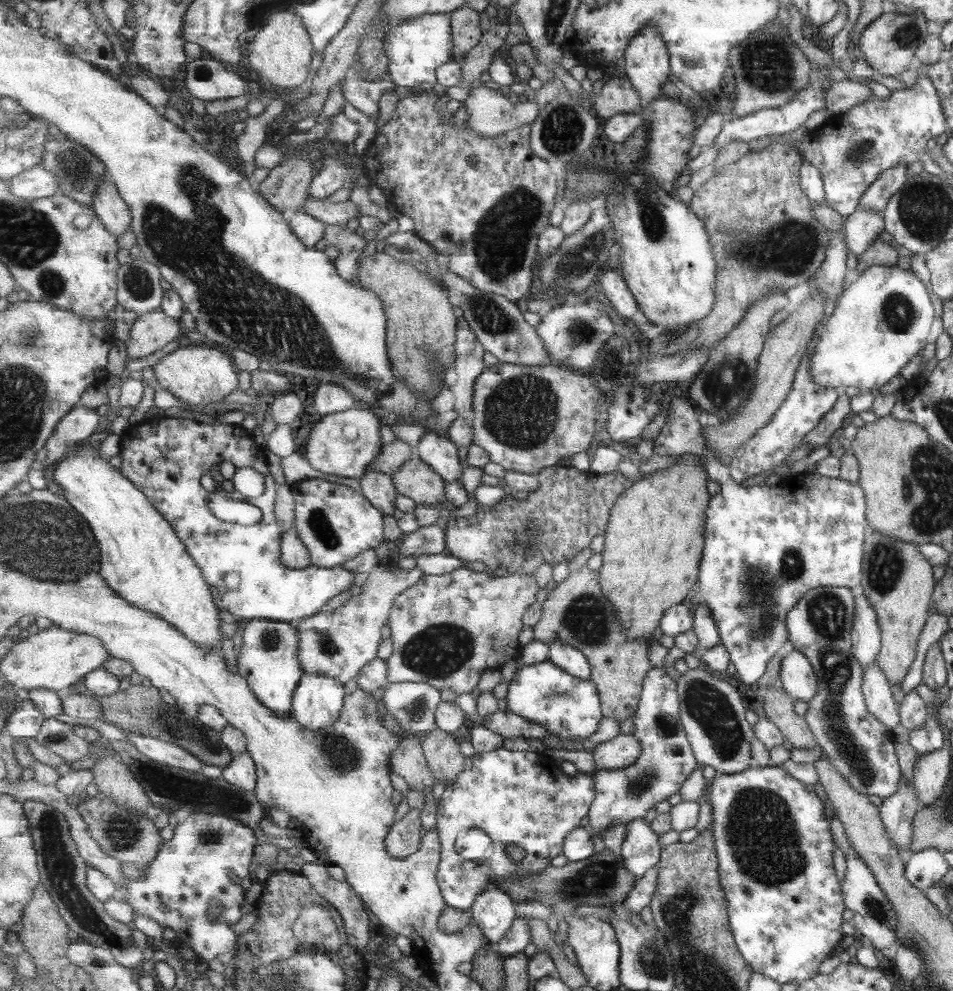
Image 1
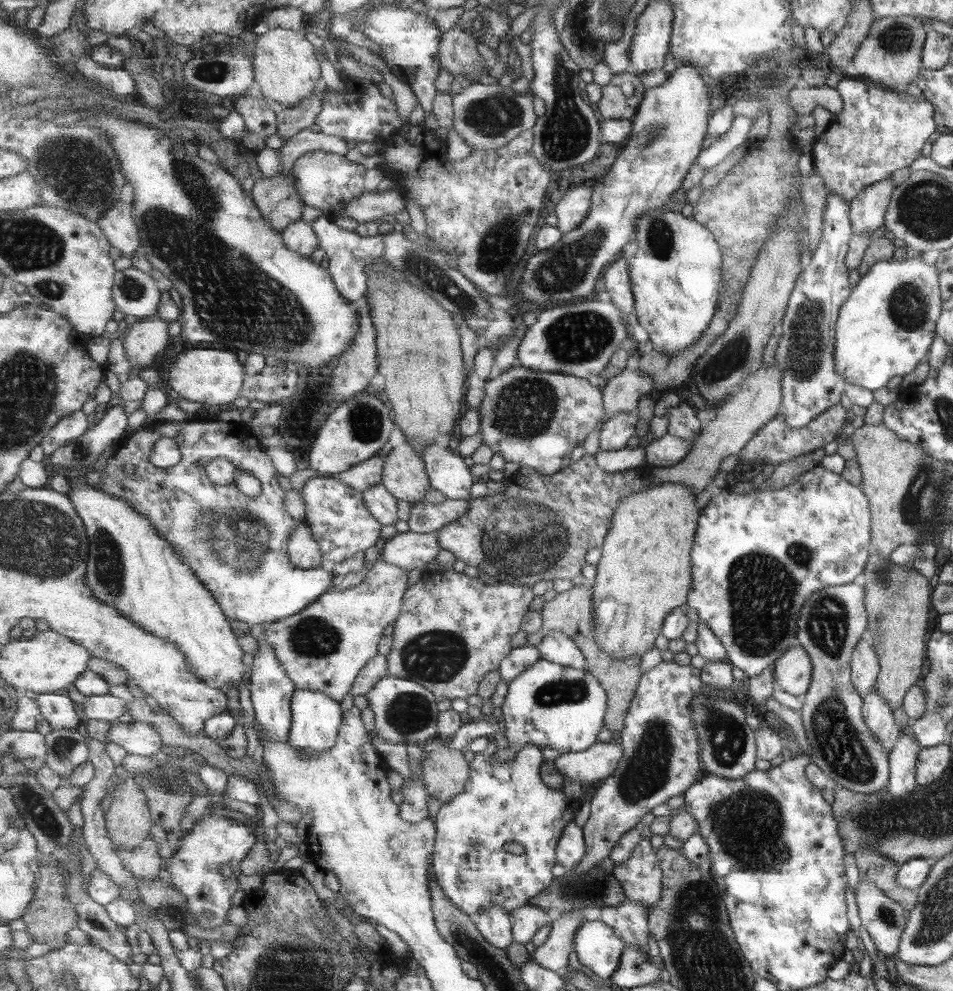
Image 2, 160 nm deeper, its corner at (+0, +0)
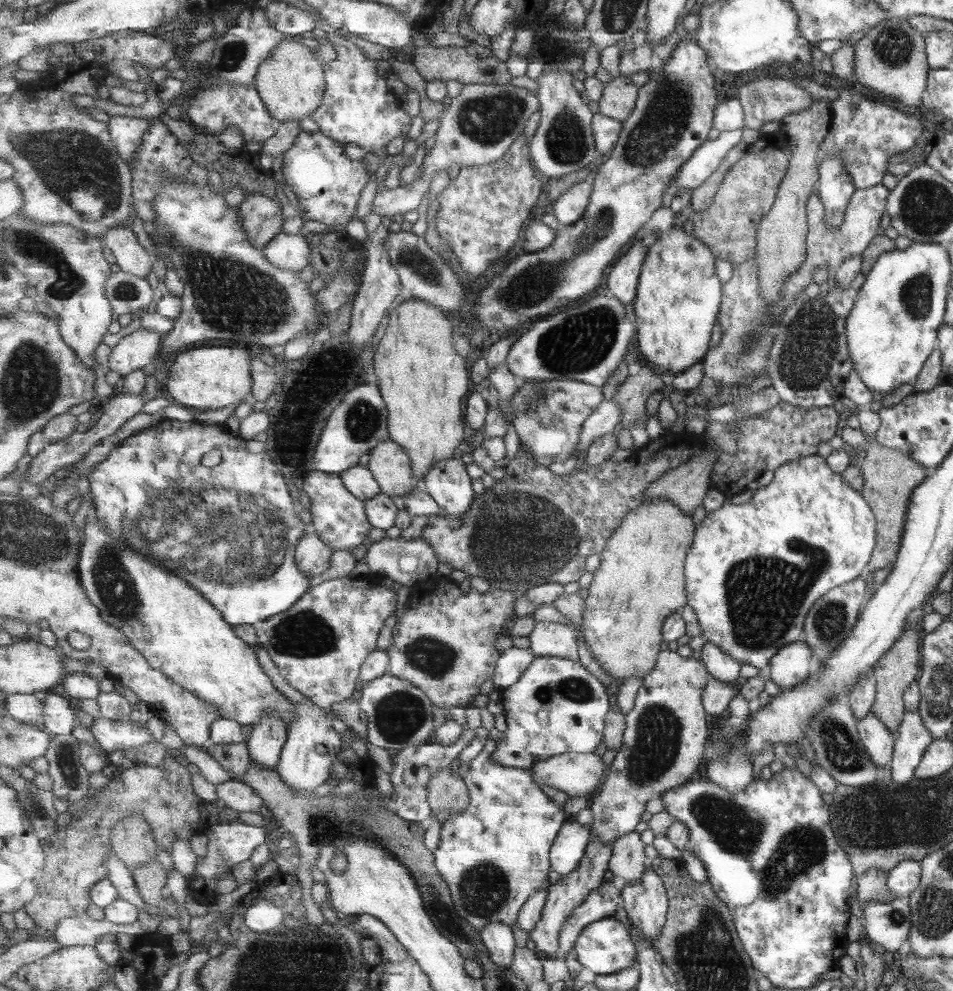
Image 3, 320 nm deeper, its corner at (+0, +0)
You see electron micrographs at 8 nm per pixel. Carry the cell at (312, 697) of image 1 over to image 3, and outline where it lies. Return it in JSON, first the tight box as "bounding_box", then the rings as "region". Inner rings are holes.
{"bounding_box":[276,699,344,790],"region":[[[310,699],[306,703],[296,704],[296,721],[291,724],[292,730],[282,752],[282,760],[276,769],[291,788],[312,790],[329,780],[332,766],[344,748],[341,734],[331,727],[331,716],[331,711],[317,706]]]}

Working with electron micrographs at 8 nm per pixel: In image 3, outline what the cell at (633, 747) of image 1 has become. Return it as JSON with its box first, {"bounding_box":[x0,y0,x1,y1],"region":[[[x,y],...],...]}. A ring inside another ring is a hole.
{"bounding_box":[532,753,609,798],"region":[[[565,753],[559,756],[551,757],[545,760],[541,760],[534,764],[532,768],[534,774],[534,781],[539,786],[550,786],[557,788],[560,792],[565,792],[573,798],[586,798],[595,794],[599,784],[603,783],[608,772],[609,766],[603,763],[603,758],[600,755],[583,754],[583,753]]]}

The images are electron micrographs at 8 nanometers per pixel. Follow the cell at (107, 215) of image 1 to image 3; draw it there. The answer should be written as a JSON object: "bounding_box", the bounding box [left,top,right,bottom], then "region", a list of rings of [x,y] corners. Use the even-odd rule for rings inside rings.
{"bounding_box":[103,223,154,279],"region":[[[127,223],[121,228],[112,228],[103,243],[112,251],[121,271],[145,279],[151,274],[154,258],[139,244]]]}

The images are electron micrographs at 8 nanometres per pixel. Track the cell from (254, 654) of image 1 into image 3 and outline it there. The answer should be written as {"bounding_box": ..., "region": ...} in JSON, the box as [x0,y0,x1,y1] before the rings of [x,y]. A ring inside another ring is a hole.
{"bounding_box":[247,710,290,770],"region":[[[268,710],[258,724],[253,724],[247,744],[256,764],[269,770],[276,770],[279,767],[290,734],[288,726],[289,724],[272,710]]]}

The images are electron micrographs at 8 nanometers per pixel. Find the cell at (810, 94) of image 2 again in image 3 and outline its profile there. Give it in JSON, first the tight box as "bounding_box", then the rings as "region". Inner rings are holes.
{"bounding_box":[737,78,812,131],"region":[[[780,78],[751,82],[741,88],[737,99],[745,110],[745,127],[757,131],[767,122],[777,122],[785,115],[807,110],[812,102],[809,92],[793,81]]]}

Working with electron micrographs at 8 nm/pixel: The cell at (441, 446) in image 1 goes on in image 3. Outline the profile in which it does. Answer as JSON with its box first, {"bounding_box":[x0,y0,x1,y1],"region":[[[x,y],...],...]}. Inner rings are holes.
{"bounding_box":[422,459,476,519],"region":[[[447,459],[435,464],[429,475],[425,475],[422,488],[436,500],[439,507],[443,508],[443,512],[447,517],[455,517],[455,519],[463,519],[473,505],[476,493],[473,486],[471,476],[467,474],[466,464],[461,460]]]}

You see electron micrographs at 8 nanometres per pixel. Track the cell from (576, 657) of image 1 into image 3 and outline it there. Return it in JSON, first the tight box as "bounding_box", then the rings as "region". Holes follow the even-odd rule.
{"bounding_box":[528,621,579,660],"region":[[[539,621],[528,636],[530,649],[537,657],[561,657],[579,660],[575,630],[570,624]]]}

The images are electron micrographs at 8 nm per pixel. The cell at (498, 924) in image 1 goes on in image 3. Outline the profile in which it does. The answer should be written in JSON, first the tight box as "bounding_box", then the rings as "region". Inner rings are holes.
{"bounding_box":[481,923,518,969],"region":[[[493,923],[487,926],[481,934],[482,940],[489,949],[491,961],[501,969],[512,969],[518,950],[513,928],[503,923]]]}

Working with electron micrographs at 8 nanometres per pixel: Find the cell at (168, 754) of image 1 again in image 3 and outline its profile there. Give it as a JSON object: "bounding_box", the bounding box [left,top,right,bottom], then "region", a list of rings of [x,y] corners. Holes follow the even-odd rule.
{"bounding_box":[91,716,154,753],"region":[[[100,716],[95,718],[91,729],[97,743],[107,753],[134,749],[154,742],[145,724],[134,724]]]}

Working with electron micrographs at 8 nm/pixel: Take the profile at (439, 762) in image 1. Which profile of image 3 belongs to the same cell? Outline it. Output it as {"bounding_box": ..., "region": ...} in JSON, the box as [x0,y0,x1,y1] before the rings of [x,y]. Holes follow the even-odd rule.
{"bounding_box":[428,768,471,826],"region":[[[444,768],[436,774],[428,786],[428,802],[432,814],[443,826],[452,816],[468,809],[471,802],[470,790],[461,776]]]}

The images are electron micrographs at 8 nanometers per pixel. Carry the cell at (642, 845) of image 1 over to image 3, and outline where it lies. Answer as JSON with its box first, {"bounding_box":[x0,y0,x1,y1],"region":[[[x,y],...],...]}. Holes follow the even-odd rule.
{"bounding_box":[622,867,670,944],"region":[[[652,867],[639,882],[625,883],[622,895],[622,905],[632,925],[654,944],[661,937],[670,907],[663,879]]]}

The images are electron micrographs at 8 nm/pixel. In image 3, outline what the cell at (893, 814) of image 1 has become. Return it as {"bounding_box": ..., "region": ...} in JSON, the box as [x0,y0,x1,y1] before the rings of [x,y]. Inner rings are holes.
{"bounding_box":[890,711,932,783],"region":[[[905,711],[901,725],[893,739],[890,779],[907,783],[918,766],[924,748],[932,741],[929,730],[923,726],[918,711]]]}

